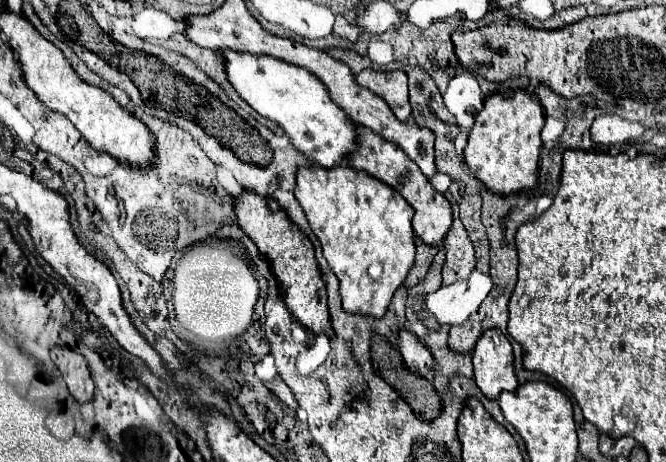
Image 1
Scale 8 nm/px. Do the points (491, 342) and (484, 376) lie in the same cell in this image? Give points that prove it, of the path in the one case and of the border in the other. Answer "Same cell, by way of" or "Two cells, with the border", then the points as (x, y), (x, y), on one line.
Same cell, by way of (490, 360)

